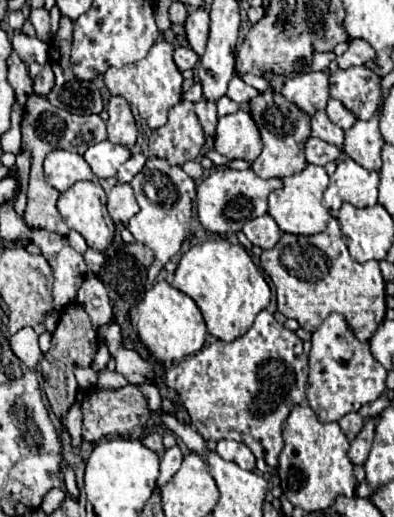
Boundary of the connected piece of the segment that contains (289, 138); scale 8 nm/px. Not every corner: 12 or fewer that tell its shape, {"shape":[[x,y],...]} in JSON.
{"shape":[[259,92],[247,112],[263,152],[261,178],[285,178],[307,166],[311,116],[281,92]]}

